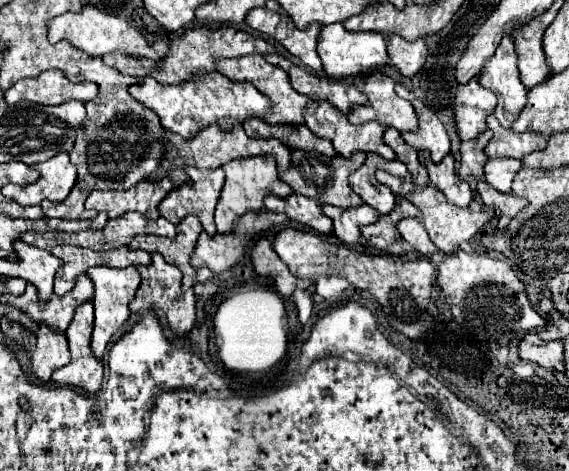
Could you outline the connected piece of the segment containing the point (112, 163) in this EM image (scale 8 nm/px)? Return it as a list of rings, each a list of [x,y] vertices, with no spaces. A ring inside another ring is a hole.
[[[106,65],[104,81],[96,83],[98,95],[84,103],[86,119],[78,127],[76,143],[70,151],[70,161],[78,169],[76,185],[62,203],[44,199],[40,203],[44,217],[82,219],[86,211],[84,201],[92,189],[130,189],[158,169],[164,155],[164,127],[152,109],[146,109],[130,97],[128,87],[138,81]]]

